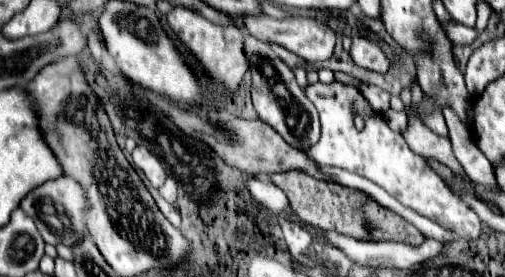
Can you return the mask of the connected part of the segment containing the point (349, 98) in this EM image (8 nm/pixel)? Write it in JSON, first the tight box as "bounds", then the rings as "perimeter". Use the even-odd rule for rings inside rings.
{"bounds":[305,82,481,242],"perimeter":[[[317,82],[309,84],[305,88],[305,94],[309,100],[313,100],[321,118],[321,140],[311,150],[307,150],[307,154],[315,162],[319,162],[319,166],[337,166],[375,182],[391,196],[395,196],[403,206],[415,210],[417,214],[437,222],[447,230],[453,230],[459,238],[471,242],[481,236],[479,216],[445,186],[445,182],[435,174],[425,158],[409,150],[405,138],[399,132],[393,132],[383,120],[371,116],[369,104],[363,100],[355,86],[345,86],[341,82]],[[353,110],[367,116],[363,130],[355,128]]]}

